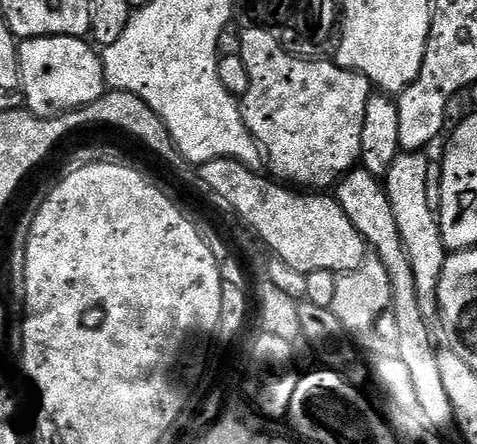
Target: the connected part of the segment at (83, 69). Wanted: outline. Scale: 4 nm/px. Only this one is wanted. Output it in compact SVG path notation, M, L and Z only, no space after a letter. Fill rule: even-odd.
M47 35L41 39L25 39L19 44L18 58L20 85L27 110L42 119L50 119L54 113L77 111L79 107L88 107L102 98L106 90L101 52L87 38L78 35Z

